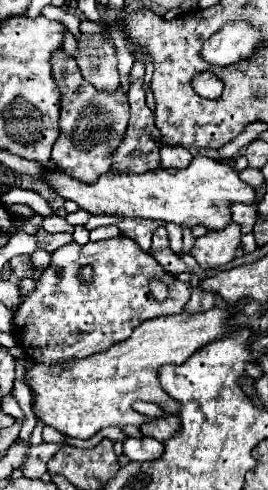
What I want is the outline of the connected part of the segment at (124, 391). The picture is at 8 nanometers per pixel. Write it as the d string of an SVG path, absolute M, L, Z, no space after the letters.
M211 308L199 314L181 312L177 316L159 316L145 320L127 340L113 344L105 352L71 360L63 366L35 364L27 370L23 382L33 392L33 412L37 420L65 436L87 440L101 428L122 428L127 424L141 426L143 422L149 422L151 418L141 416L131 408L133 400L137 398L159 404L165 414L177 414L179 402L171 400L163 392L157 380L157 368L163 364L181 364L205 344L231 334L233 328L227 326L229 316L233 316L231 308Z

